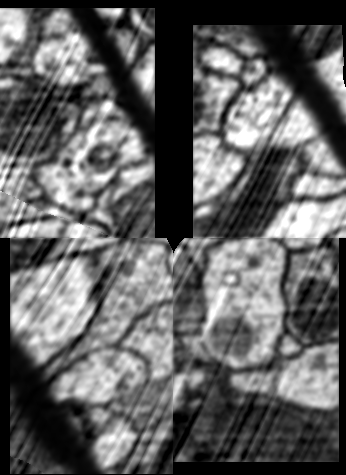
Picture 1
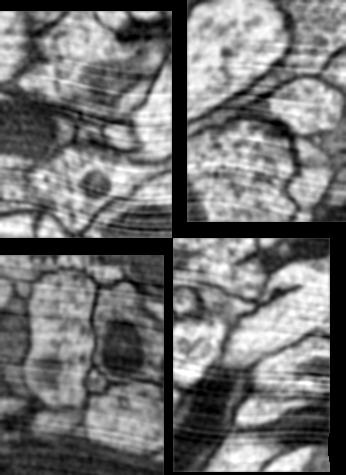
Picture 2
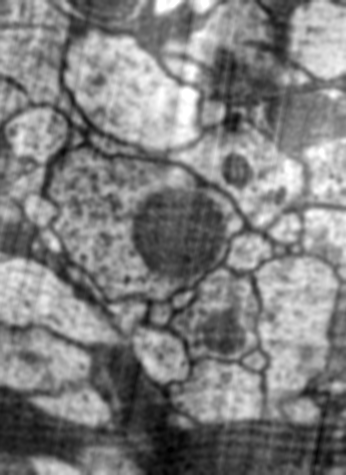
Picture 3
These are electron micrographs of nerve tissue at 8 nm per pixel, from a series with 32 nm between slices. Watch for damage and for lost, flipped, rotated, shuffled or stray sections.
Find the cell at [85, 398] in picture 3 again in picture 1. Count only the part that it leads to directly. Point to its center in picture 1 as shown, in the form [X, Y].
[307, 185]

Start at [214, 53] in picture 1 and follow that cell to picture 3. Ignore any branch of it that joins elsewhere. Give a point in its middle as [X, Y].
[178, 302]

